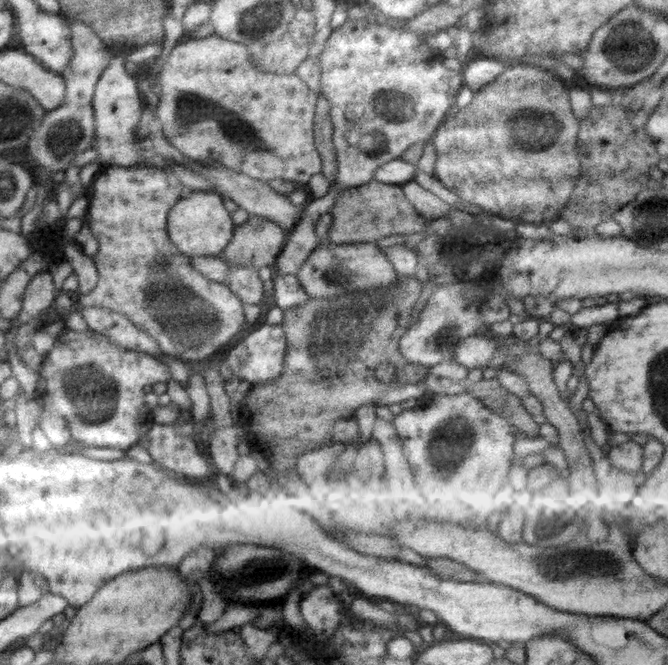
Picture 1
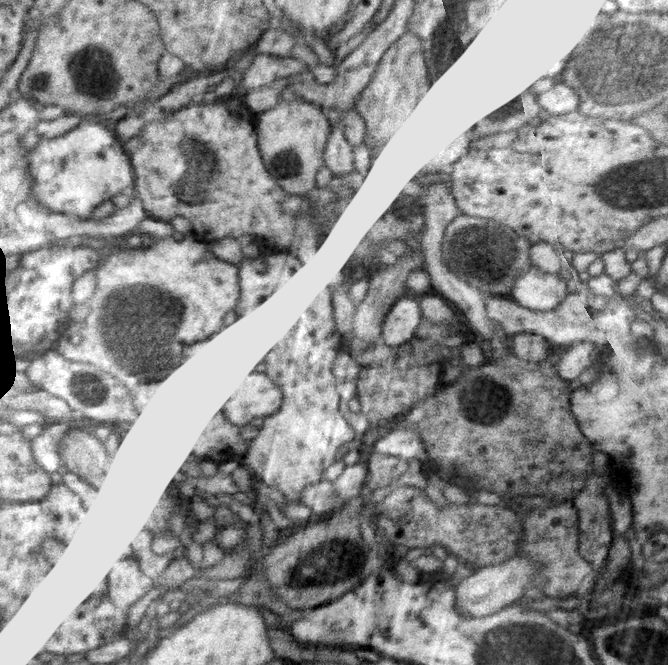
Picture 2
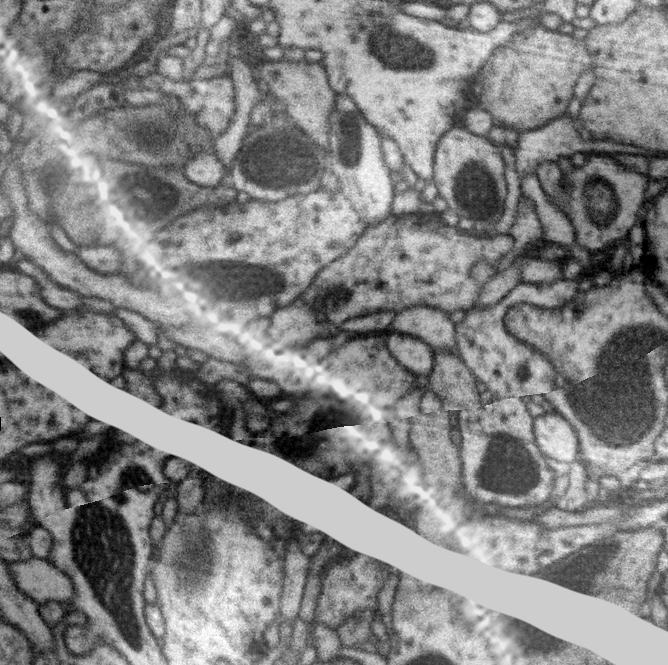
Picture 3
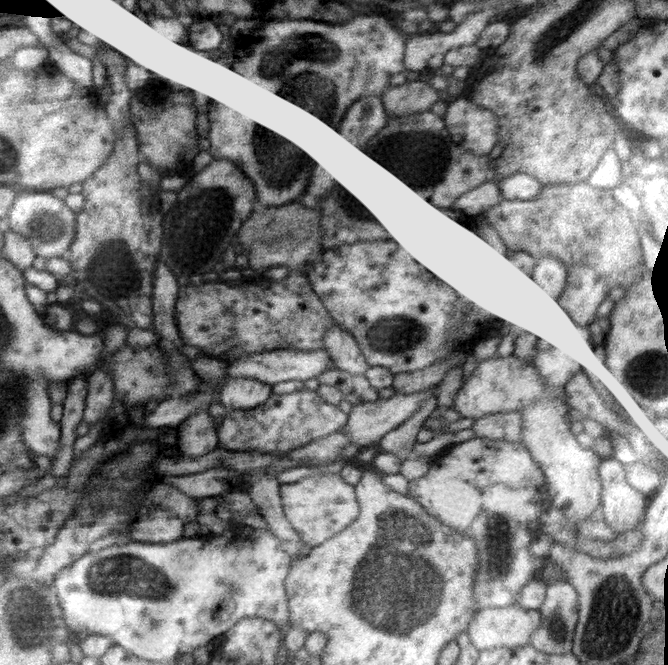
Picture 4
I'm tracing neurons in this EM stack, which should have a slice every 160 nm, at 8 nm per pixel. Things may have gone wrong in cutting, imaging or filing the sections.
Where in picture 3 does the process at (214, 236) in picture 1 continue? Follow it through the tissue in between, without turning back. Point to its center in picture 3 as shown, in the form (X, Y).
(469, 173)

